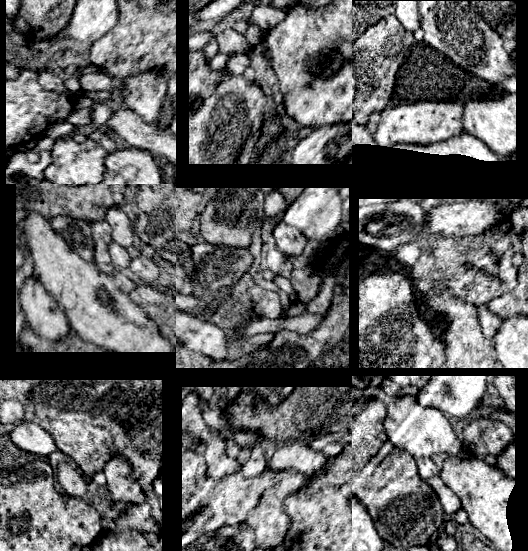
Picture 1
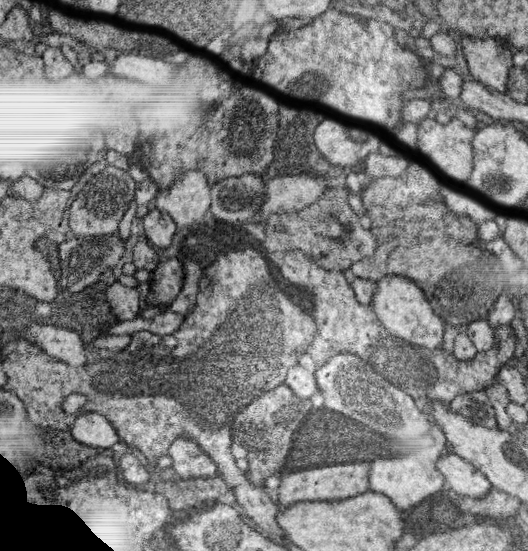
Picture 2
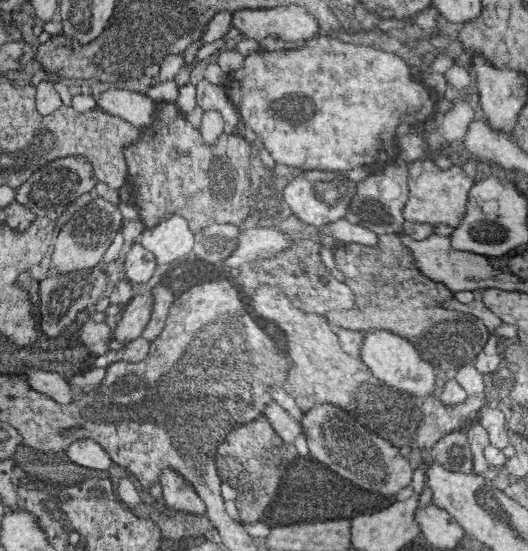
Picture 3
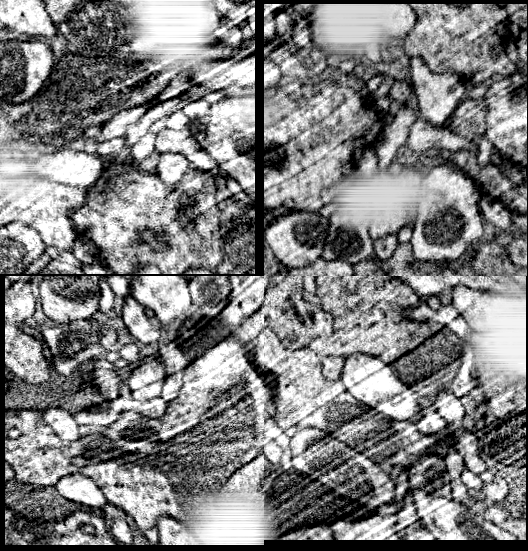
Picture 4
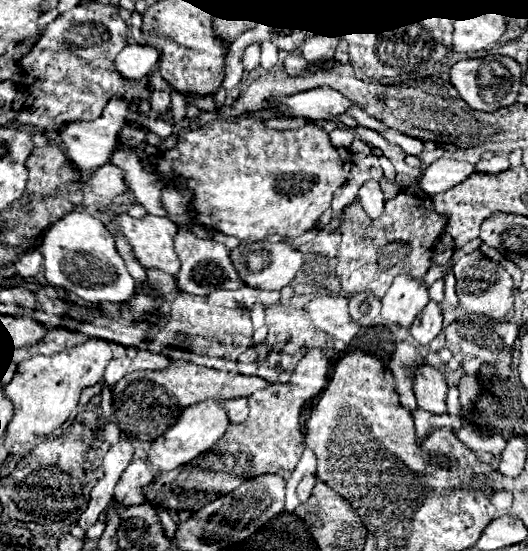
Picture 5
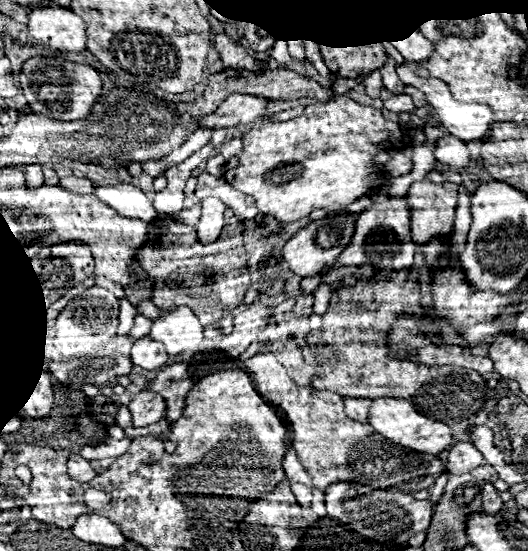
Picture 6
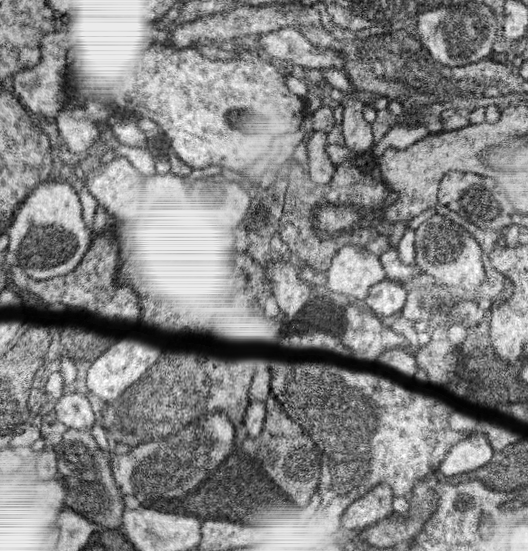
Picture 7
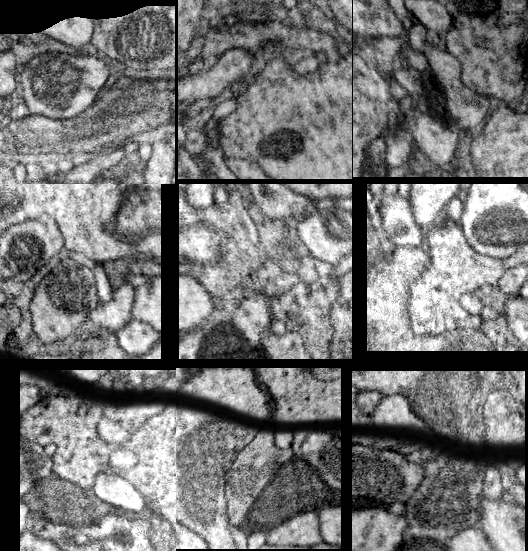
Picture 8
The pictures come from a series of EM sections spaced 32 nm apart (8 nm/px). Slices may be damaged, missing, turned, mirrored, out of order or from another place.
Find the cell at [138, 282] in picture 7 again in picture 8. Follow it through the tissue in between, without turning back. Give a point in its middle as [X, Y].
[377, 330]

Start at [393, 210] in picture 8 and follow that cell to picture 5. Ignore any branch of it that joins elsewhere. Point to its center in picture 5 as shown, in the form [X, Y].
[206, 270]

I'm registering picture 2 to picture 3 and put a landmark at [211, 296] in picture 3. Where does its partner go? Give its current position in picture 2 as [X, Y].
[238, 268]

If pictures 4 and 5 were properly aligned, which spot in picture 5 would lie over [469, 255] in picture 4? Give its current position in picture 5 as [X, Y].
[73, 297]

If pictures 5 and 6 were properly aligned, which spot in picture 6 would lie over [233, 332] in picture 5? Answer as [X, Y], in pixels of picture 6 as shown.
[345, 317]

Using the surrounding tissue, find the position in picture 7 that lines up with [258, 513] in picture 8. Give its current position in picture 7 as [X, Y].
[278, 504]

